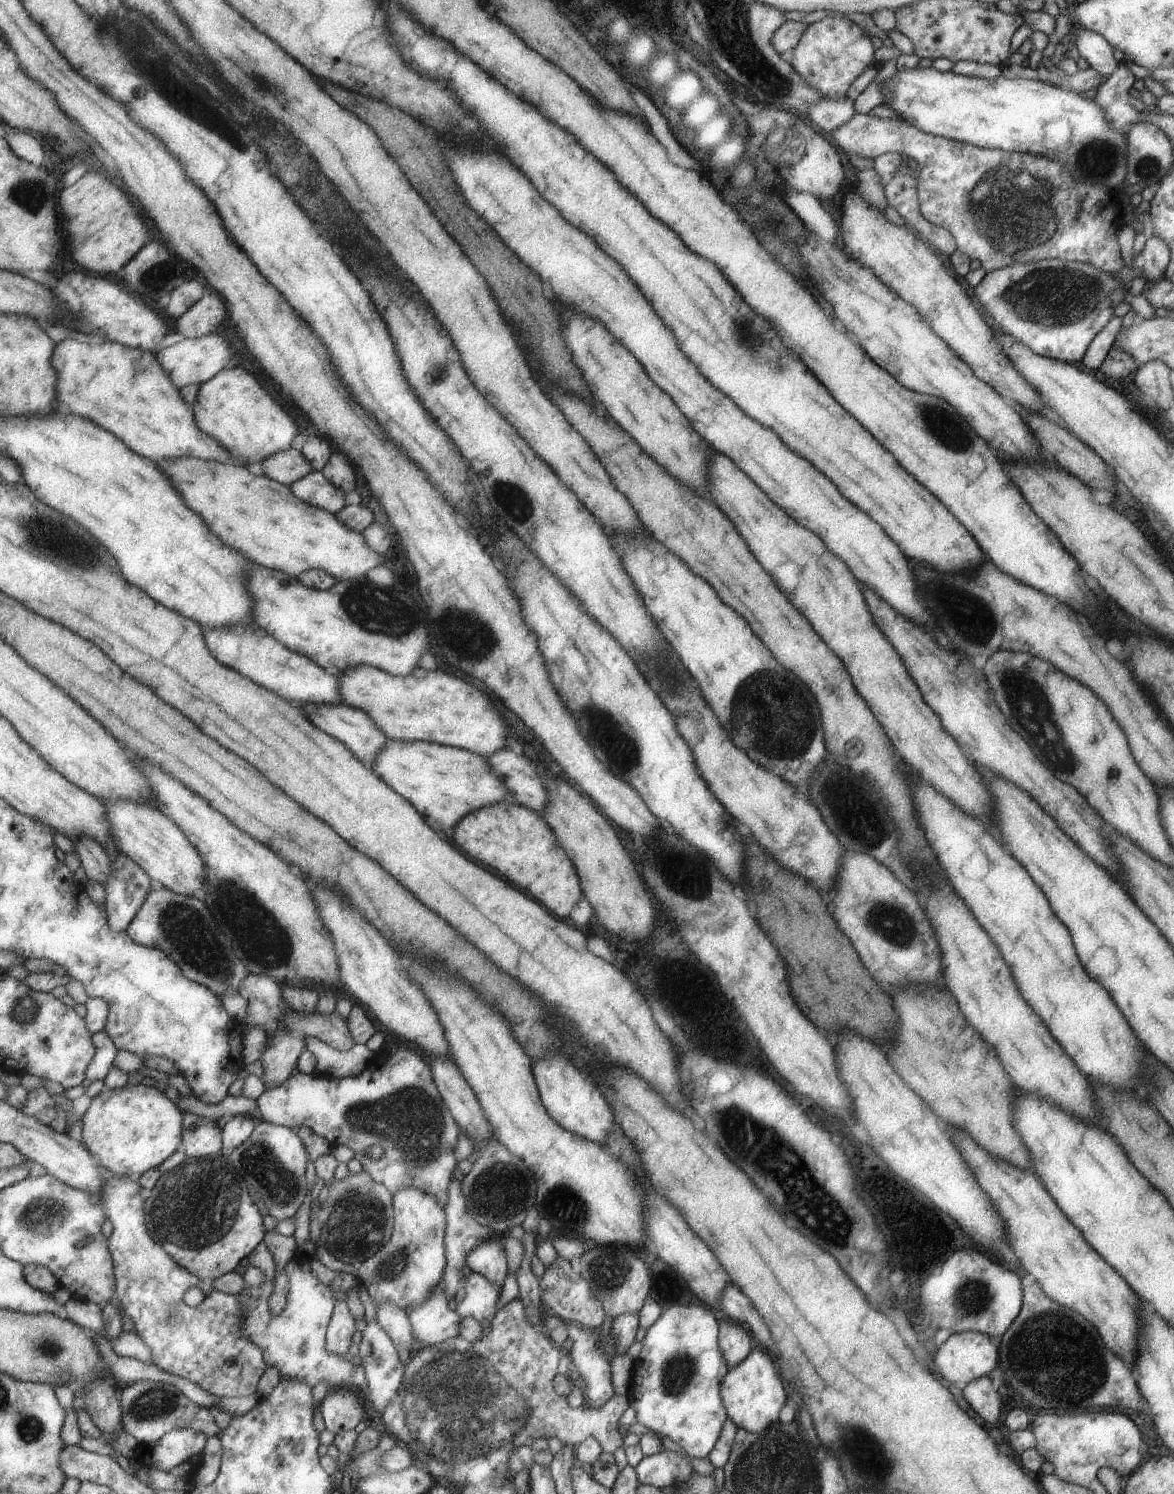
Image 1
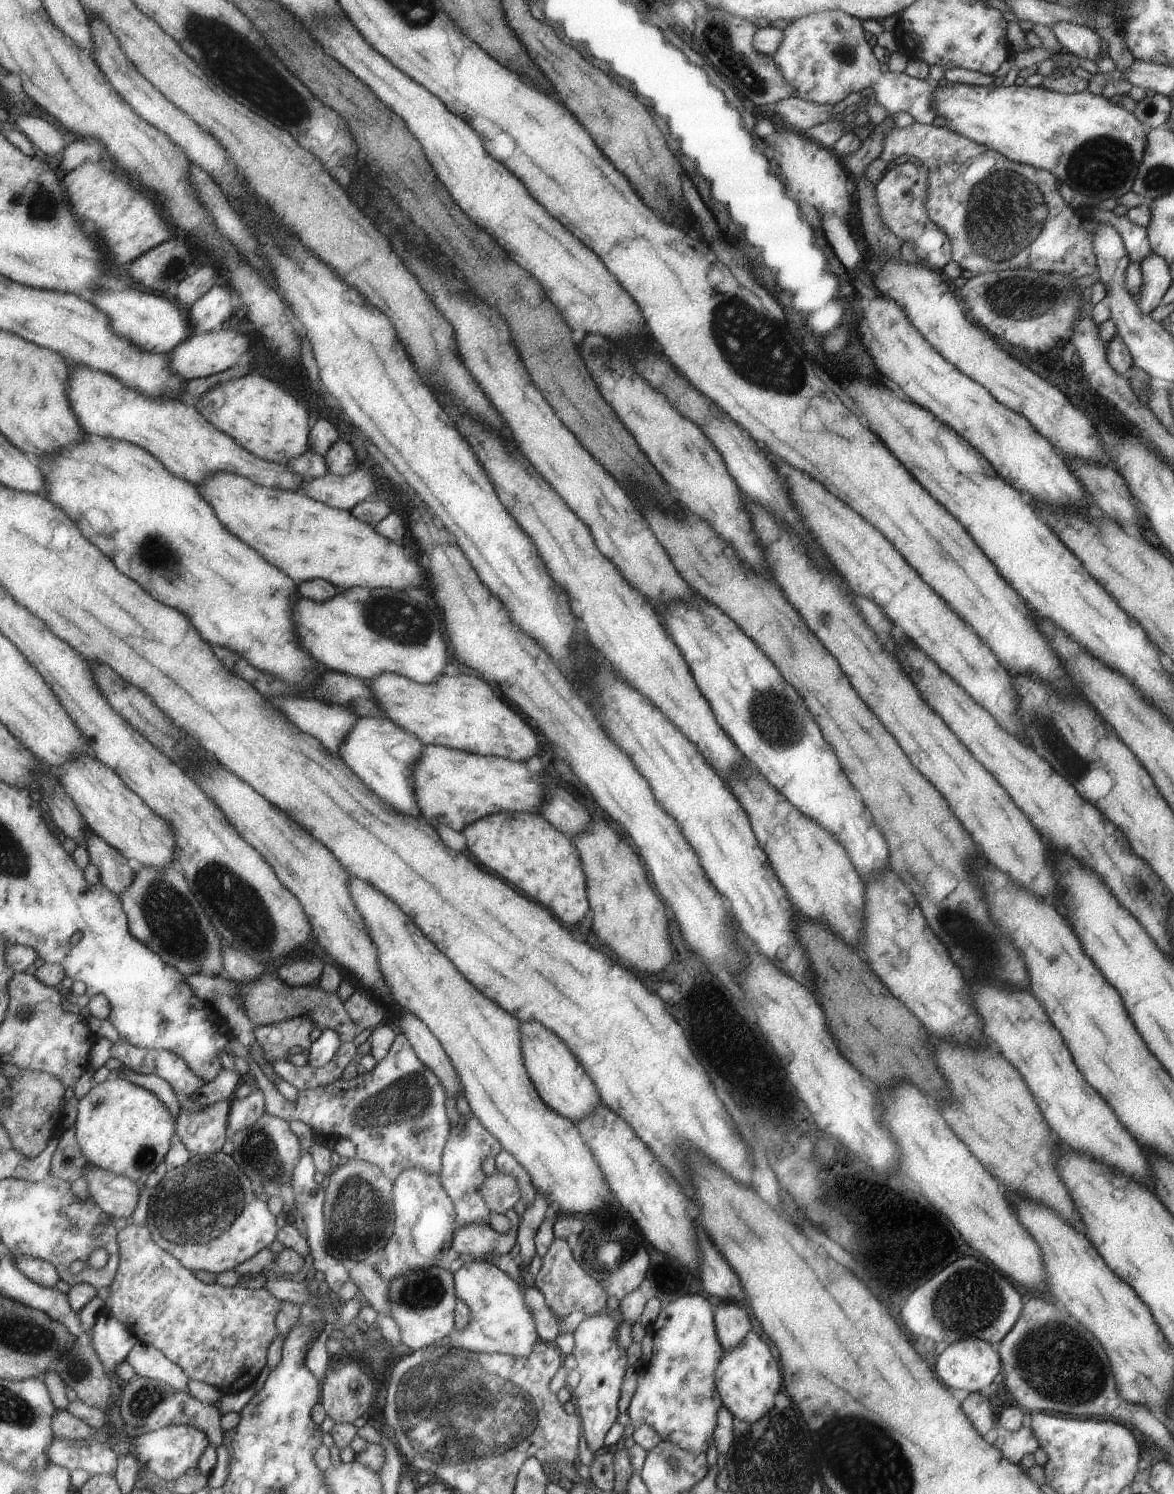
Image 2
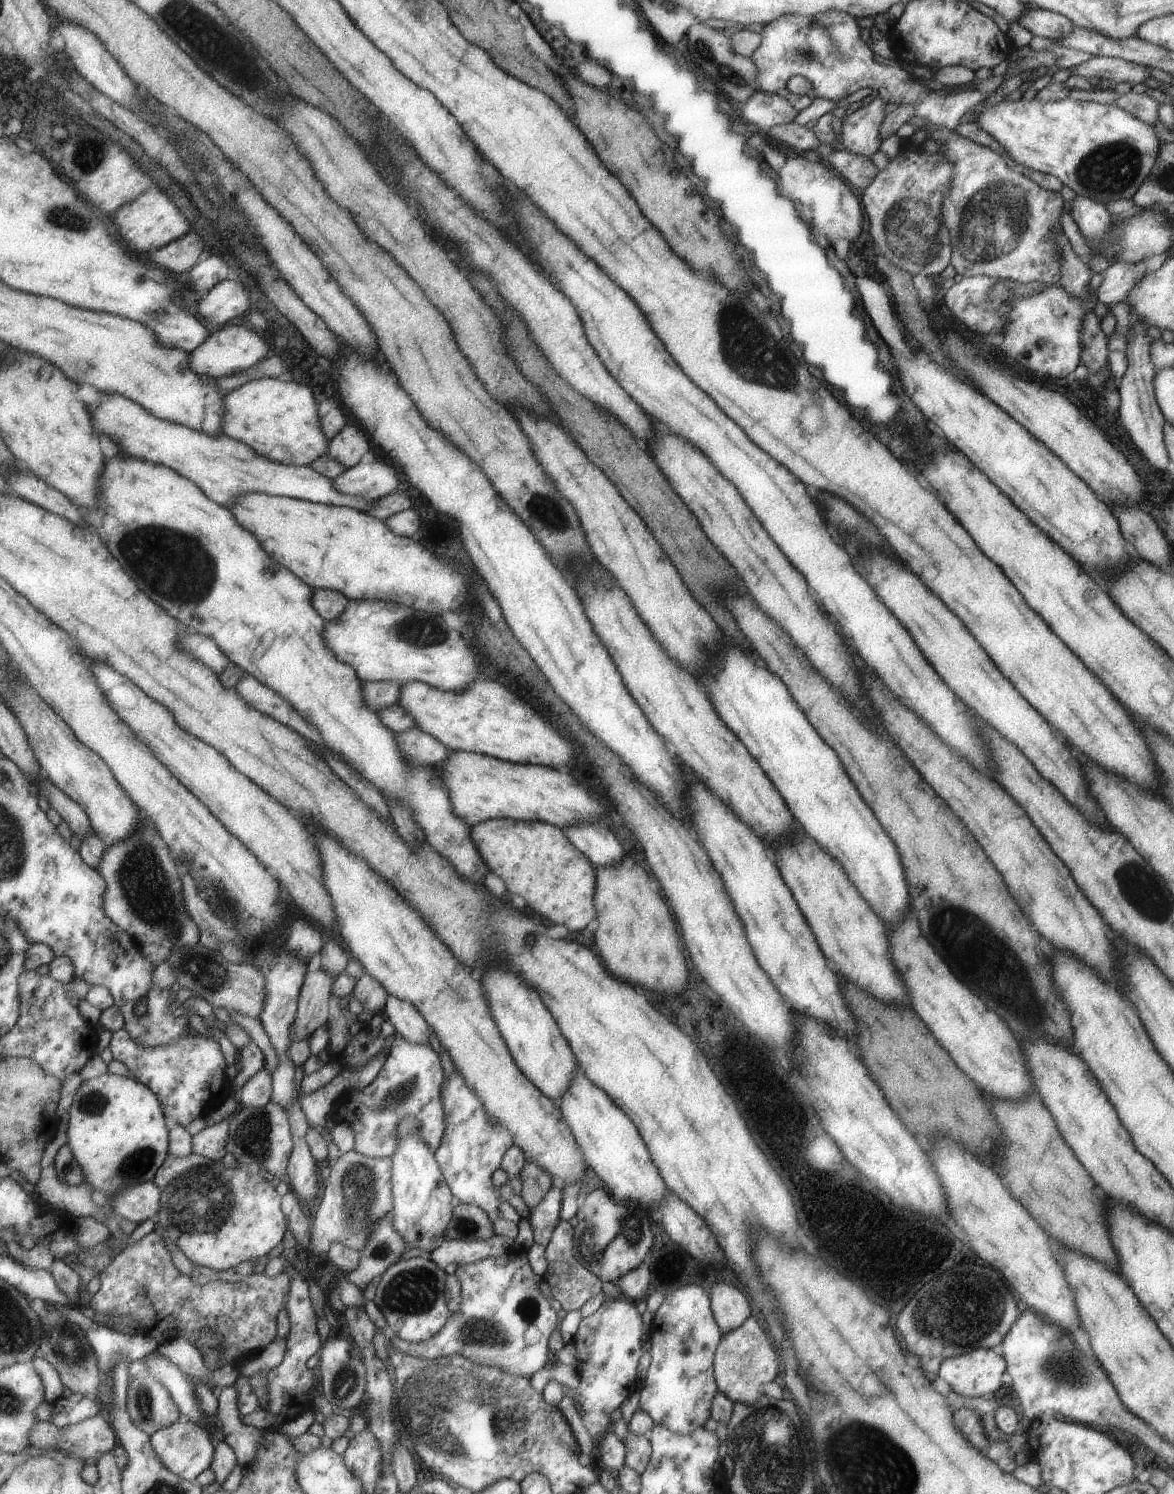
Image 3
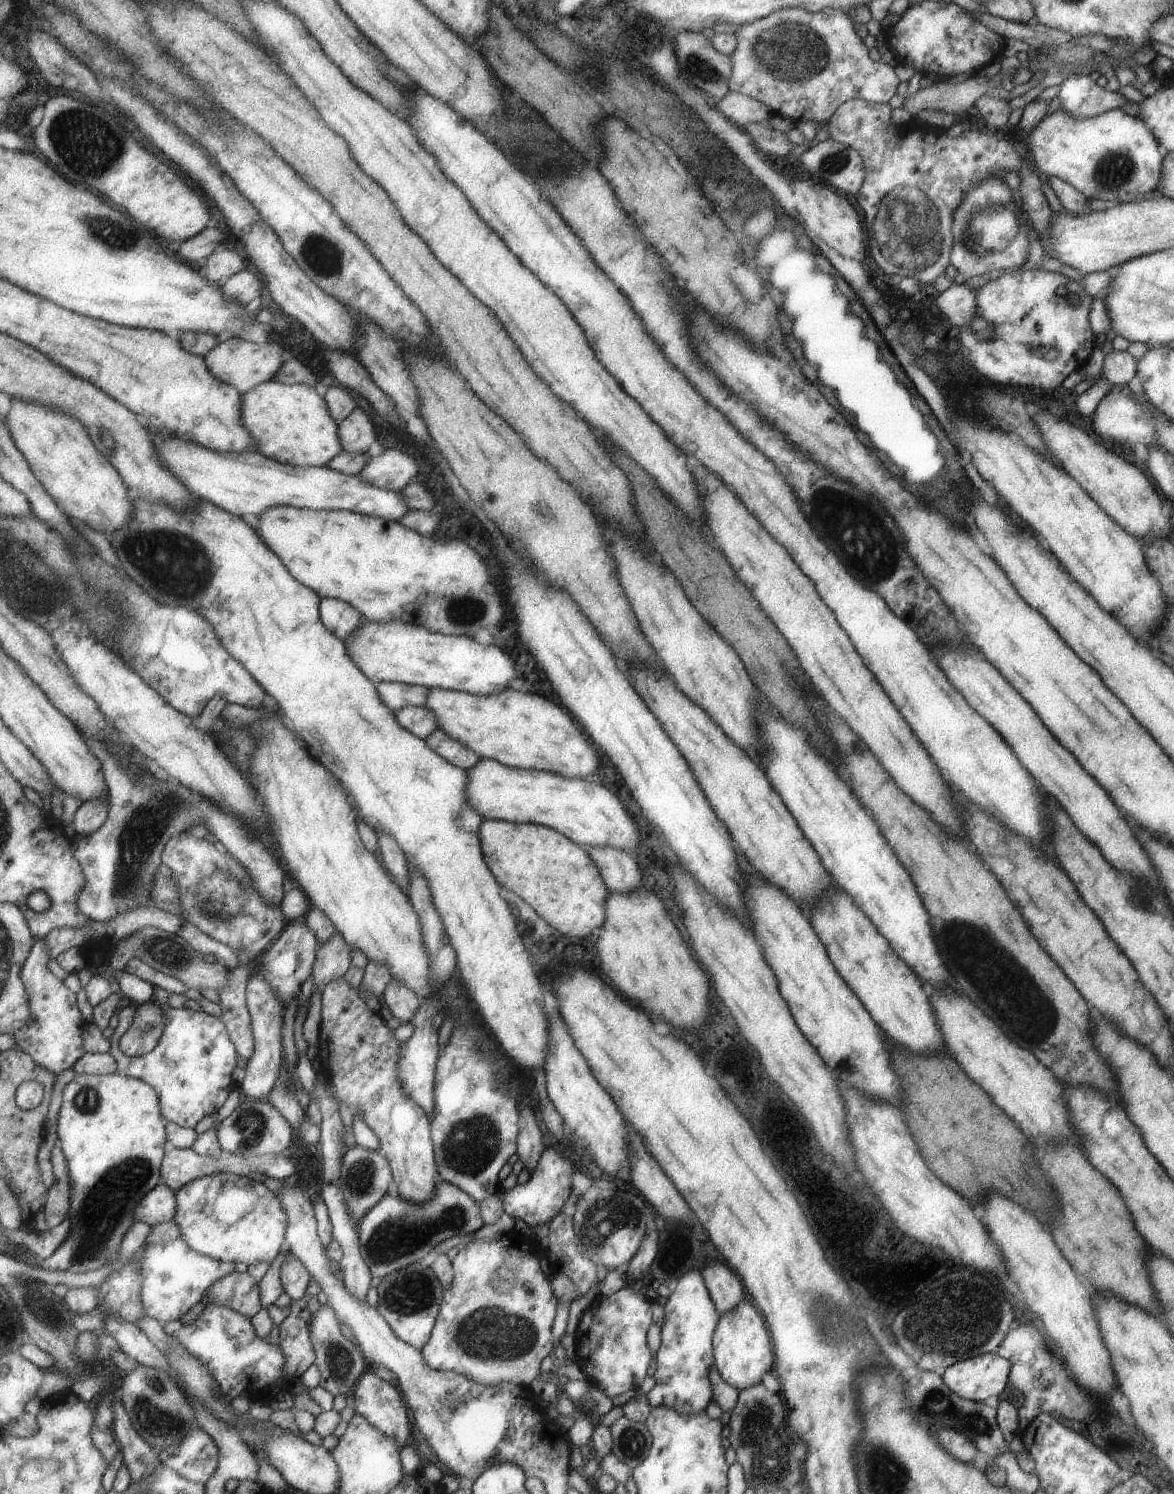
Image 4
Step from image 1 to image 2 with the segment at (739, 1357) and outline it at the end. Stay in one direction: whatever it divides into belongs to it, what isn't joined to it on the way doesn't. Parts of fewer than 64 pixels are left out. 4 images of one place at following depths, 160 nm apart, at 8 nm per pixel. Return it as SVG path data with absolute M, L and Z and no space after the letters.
M721 1301L717 1306L714 1306L712 1319L717 1340L724 1351L738 1345L745 1338L745 1335L751 1331L747 1312L741 1305L731 1301Z

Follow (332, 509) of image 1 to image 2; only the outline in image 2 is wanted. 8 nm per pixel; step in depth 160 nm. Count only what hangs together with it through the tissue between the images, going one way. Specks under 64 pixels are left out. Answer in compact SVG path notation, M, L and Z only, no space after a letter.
M357 470L347 476L325 473L323 476L304 482L301 492L307 496L328 504L330 507L350 511L360 502L375 497L377 490L375 478L365 472Z

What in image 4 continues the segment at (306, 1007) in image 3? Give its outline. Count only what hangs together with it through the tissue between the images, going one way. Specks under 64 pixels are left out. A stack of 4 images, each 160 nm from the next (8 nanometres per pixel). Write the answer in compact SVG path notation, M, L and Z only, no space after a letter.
M337 932L336 935L318 950L314 964L313 991L323 994L327 985L344 977L352 967L352 946Z

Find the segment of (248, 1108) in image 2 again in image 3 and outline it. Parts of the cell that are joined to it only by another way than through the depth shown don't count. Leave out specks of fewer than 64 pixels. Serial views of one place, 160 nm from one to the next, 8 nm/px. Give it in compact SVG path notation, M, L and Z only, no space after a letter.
M262 1070L250 1078L238 1092L237 1098L241 1106L264 1107L272 1101L274 1078L267 1070Z

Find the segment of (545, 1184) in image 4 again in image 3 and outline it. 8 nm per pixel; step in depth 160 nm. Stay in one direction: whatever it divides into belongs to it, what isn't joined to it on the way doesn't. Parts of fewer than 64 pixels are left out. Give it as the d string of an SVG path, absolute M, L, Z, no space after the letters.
M556 1185L549 1189L541 1202L529 1211L527 1220L532 1230L532 1240L545 1248L552 1230L560 1219L560 1188Z

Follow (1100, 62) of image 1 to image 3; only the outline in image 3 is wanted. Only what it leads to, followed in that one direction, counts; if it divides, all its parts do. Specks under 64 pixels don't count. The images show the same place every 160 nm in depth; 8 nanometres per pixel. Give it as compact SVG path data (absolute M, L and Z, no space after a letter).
M1028 6L1026 14L1018 22L1024 26L1032 36L1047 37L1051 40L1062 39L1074 27L1066 17L1035 6Z

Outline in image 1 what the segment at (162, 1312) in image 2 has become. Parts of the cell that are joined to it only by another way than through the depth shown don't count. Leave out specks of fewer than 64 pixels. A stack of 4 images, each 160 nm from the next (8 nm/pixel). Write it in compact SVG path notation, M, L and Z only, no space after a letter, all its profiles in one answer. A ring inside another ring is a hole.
M105 1170L108 1183L104 1184L102 1200L108 1220L113 1224L113 1233L109 1237L110 1249L116 1264L117 1297L122 1303L123 1310L133 1322L135 1330L152 1348L154 1362L163 1370L192 1380L202 1386L215 1397L222 1396L251 1396L256 1394L268 1364L264 1359L264 1350L244 1336L244 1316L249 1312L243 1296L222 1293L214 1288L210 1281L200 1279L188 1268L181 1266L159 1244L149 1232L146 1223L146 1199L148 1192L139 1179L116 1175ZM198 1287L204 1299L195 1306L183 1302L183 1296L189 1288Z

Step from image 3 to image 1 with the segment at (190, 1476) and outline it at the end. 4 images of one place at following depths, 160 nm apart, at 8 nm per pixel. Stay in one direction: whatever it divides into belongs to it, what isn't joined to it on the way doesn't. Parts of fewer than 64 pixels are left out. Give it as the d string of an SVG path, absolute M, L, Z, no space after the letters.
M177 1429L168 1432L156 1443L139 1443L136 1448L135 1461L141 1466L168 1471L173 1466L189 1462L204 1453L208 1437L195 1429Z

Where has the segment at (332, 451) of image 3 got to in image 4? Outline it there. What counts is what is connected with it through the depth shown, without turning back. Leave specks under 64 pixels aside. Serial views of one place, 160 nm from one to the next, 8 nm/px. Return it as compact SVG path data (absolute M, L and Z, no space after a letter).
M355 409L340 422L340 441L344 450L353 454L363 454L371 450L377 440L377 430L371 418L362 409Z

